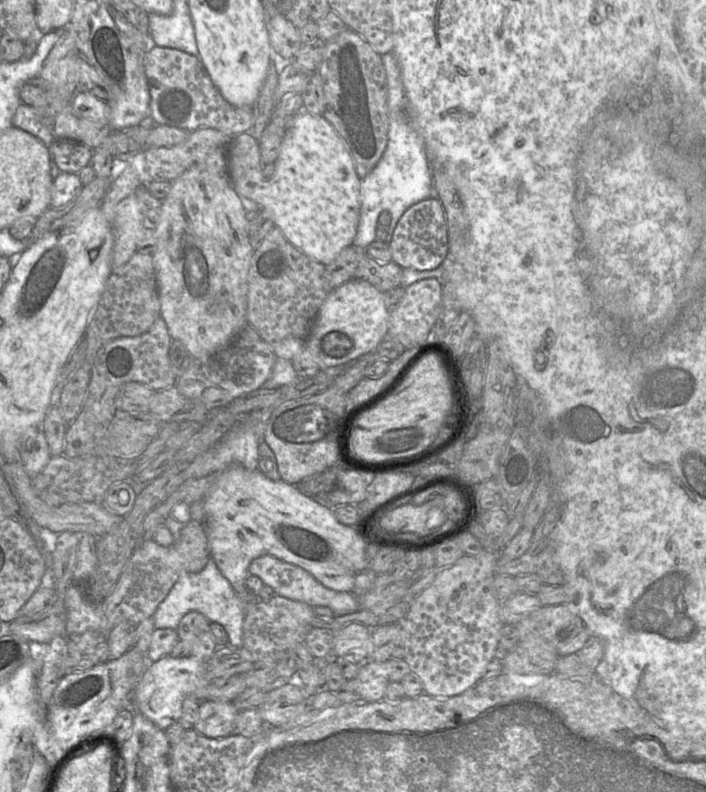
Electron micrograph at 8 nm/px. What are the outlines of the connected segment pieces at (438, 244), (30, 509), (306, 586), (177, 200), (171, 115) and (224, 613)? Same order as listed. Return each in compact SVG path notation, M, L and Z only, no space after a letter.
M433 195L410 206L399 219L389 242L392 261L401 268L419 271L439 267L448 253L448 230L440 201Z
M9 462L3 465L8 482L13 487L18 499L24 505L31 518L40 526L60 534L63 531L90 533L101 537L110 532L123 519L111 512L103 503L83 502L52 506L43 501L35 492L32 477L26 472L22 462Z
M262 555L255 558L249 565L249 574L258 576L263 583L274 589L277 595L315 606L330 608L336 616L342 616L359 610L356 596L350 592L335 591L325 587L303 568L287 563L272 555Z
M187 170L171 182L156 225L153 265L160 300L160 316L172 340L180 341L194 359L207 359L231 343L247 321L249 271L253 248L247 232L246 211L226 176Z
M153 47L144 56L145 73L150 91L152 124L176 127L193 132L203 128L217 129L229 137L249 132L253 125L253 106L236 107L228 103L213 84L199 57L176 48Z
M210 559L200 572L182 573L166 598L158 605L153 615L154 625L159 628L178 629L183 616L189 611L202 613L210 622L223 625L228 634L228 644L233 647L243 646L243 623L246 605L234 591L229 581L221 573L213 559Z

